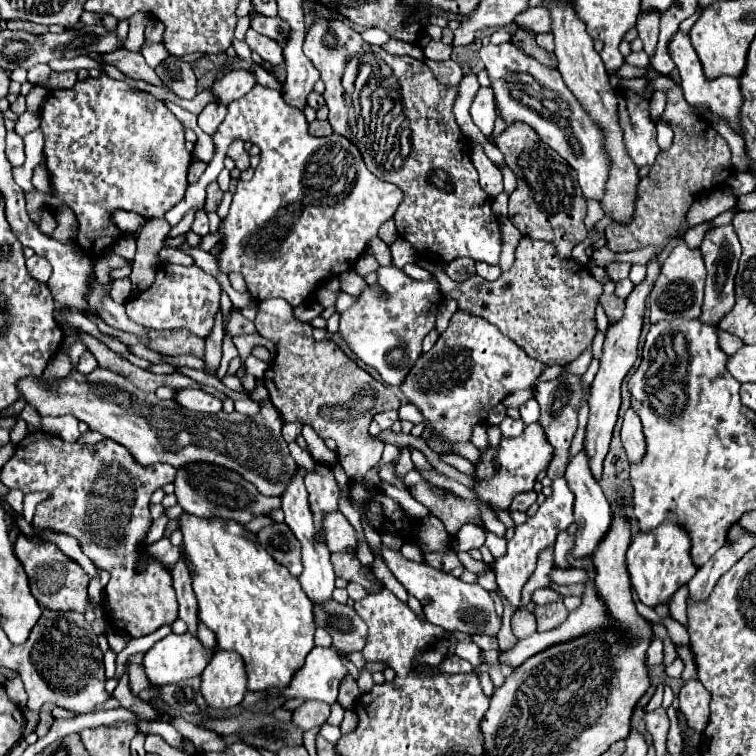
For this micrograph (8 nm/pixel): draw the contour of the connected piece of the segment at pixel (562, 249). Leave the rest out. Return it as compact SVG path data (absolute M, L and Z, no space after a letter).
M513 123L495 139L495 143L501 149L505 163L517 175L517 189L509 197L511 223L523 237L549 241L555 245L557 255L569 259L573 247L587 237L587 229L583 225L587 205L577 185L577 173L525 123Z

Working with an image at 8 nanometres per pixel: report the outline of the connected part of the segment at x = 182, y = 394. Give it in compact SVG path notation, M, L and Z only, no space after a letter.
M183 389L177 393L175 401L183 405L185 409L191 411L201 411L201 413L217 413L223 409L223 401L213 397L211 393L199 391L199 389Z

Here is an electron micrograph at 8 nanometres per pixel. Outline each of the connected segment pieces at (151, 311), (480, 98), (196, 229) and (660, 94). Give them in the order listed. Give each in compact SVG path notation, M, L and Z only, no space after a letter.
M161 265L155 281L149 289L137 293L135 297L129 297L125 303L127 317L143 327L153 329L187 329L193 335L207 339L213 331L215 317L219 311L219 297L221 297L221 285L213 275L203 273L199 265Z
M481 87L477 91L477 97L475 97L473 105L471 105L471 117L473 117L473 123L491 139L495 119L497 119L495 99L493 99L491 87Z
M197 211L195 213L195 221L191 225L191 231L197 235L207 235L209 233L209 221L207 221L207 213L205 211Z
M656 91L653 94L653 99L650 105L650 115L653 122L661 116L667 103L666 93L663 91Z

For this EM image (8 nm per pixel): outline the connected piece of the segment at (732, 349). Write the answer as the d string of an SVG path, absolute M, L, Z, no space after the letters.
M719 330L719 345L727 355L737 353L737 349L741 349L741 345L745 345L737 335L729 335L726 331Z

